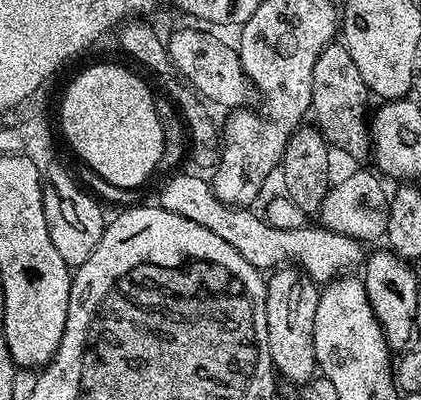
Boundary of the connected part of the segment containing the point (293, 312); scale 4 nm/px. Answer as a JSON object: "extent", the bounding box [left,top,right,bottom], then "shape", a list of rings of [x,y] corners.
{"extent":[266,268,320,384],"shape":[[[278,268],[266,278],[266,315],[268,316],[268,352],[272,356],[272,364],[279,375],[282,374],[290,382],[305,384],[315,377],[318,370],[318,361],[316,360],[316,348],[314,347],[314,325],[316,324],[316,304],[320,293],[319,283],[313,282],[310,277],[298,268]]]}

